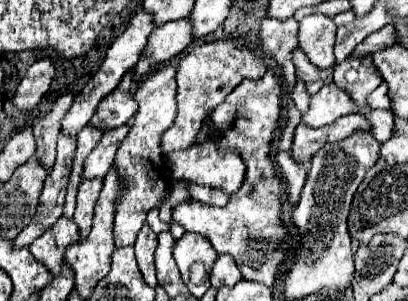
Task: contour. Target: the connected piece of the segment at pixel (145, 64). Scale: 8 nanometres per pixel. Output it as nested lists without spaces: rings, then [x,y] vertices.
[[[186,18],[168,22],[162,28],[154,28],[138,64],[134,66],[134,82],[142,80],[154,66],[178,56],[186,46],[190,46],[190,42],[192,30]]]

